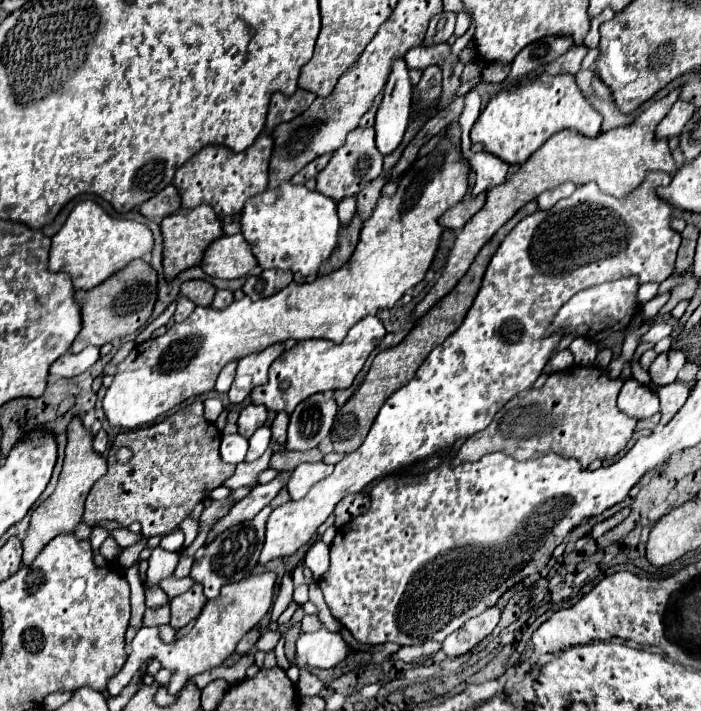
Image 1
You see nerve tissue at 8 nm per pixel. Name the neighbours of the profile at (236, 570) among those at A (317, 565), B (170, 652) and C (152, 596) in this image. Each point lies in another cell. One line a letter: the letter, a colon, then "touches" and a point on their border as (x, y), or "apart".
A: apart
B: touches (226, 584)
C: apart

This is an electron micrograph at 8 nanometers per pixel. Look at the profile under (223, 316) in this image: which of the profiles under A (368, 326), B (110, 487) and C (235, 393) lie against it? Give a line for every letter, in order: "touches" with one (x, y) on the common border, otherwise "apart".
A: touches (345, 335)
B: touches (152, 422)
C: touches (260, 350)

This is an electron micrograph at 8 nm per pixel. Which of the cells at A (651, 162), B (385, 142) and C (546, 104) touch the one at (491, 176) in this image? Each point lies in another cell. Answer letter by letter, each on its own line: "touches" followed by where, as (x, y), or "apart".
A: touches (495, 185)
B: apart
C: touches (497, 156)

